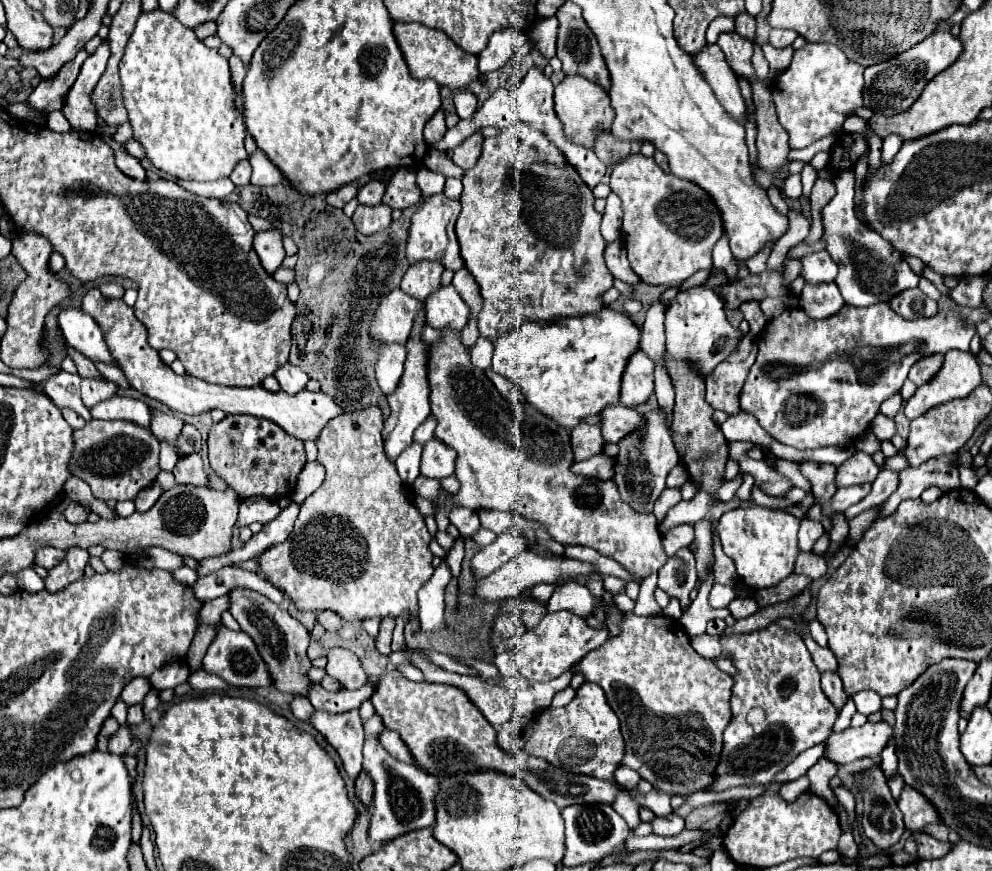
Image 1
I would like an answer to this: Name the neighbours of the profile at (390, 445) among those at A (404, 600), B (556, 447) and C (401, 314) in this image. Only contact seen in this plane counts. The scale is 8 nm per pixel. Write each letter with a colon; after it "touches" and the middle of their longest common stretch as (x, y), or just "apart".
A: touches (383, 444)
B: touches (427, 381)
C: touches (412, 326)

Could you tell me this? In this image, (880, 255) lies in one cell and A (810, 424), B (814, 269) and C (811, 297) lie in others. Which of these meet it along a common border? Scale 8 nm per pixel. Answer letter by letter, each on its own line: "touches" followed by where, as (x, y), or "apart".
A: touches (866, 306)
B: touches (833, 261)
C: touches (839, 292)

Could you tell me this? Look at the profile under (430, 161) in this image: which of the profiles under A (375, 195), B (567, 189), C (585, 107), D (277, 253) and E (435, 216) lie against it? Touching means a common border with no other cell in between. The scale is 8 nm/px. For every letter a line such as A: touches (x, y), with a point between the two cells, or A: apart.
A: apart
B: touches (441, 149)
C: apart
D: apart
E: apart

